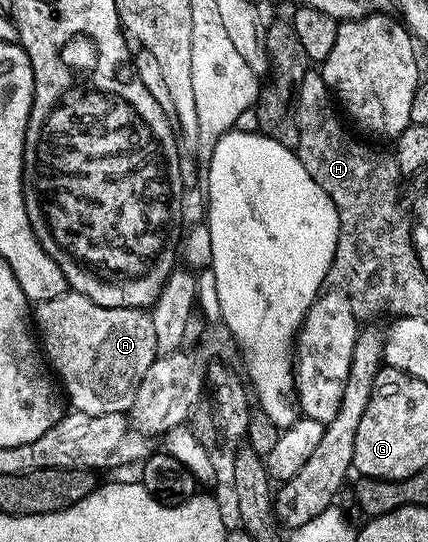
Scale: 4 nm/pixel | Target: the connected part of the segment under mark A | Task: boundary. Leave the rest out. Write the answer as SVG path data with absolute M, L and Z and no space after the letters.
M67 290L65 295L37 304L32 311L32 323L69 406L71 403L74 411L85 415L129 412L136 401L136 393L140 393L144 373L152 369L160 355L149 310L96 305L96 301L84 297L79 291Z

